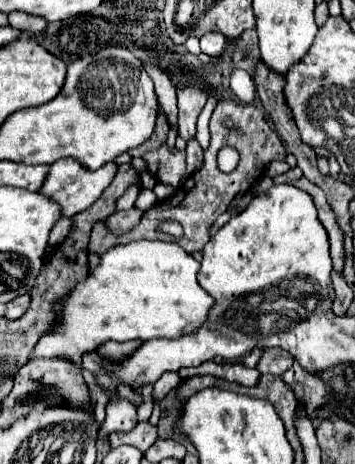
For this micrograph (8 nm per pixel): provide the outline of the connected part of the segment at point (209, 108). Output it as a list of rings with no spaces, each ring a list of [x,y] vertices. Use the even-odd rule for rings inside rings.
[[[209,96],[207,104],[203,106],[203,112],[201,112],[199,120],[197,120],[197,140],[199,140],[199,144],[201,144],[203,150],[207,150],[207,146],[209,146],[209,118],[213,114],[215,104],[217,104],[217,98]]]

